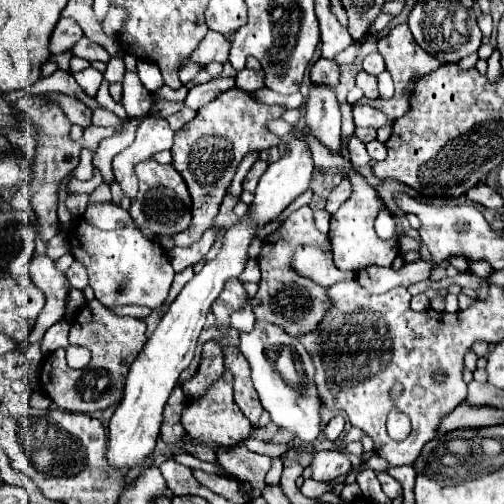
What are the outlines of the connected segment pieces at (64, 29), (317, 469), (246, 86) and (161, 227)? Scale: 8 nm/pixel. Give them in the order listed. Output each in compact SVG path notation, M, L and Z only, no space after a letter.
M61 18L51 36L51 54L61 54L73 48L73 44L83 36L81 26L75 20Z
M315 452L313 462L313 480L317 482L327 482L333 480L341 474L347 474L351 470L351 462L343 452Z
M241 70L235 78L235 88L243 92L255 92L263 88L263 72L253 72L253 70Z
M147 160L135 166L139 178L139 194L131 202L129 214L137 226L149 228L153 234L177 234L183 232L191 224L191 200L189 190L181 174L171 164L159 164L155 160Z

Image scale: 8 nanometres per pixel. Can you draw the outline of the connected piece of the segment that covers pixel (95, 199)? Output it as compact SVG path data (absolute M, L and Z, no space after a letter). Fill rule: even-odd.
M101 184L91 196L89 196L89 204L105 204L111 202L111 192L107 188L107 184Z

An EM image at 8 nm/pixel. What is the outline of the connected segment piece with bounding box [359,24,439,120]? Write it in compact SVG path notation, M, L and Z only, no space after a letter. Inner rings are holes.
M407 24L395 26L385 38L381 38L381 40L377 42L377 46L379 46L379 54L381 54L383 60L385 60L387 72L393 76L395 96L393 96L391 100L369 100L369 98L361 98L359 102L377 108L377 110L383 112L385 116L389 116L389 120L397 120L397 118L401 118L401 116L409 110L409 88L411 88L411 84L413 84L417 78L425 76L427 72L439 68L439 62L437 62L433 56L427 56L427 54L415 44L413 34L409 32L409 26L407 26Z

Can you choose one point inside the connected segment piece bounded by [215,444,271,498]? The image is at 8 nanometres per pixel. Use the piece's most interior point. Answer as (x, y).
(250, 468)

